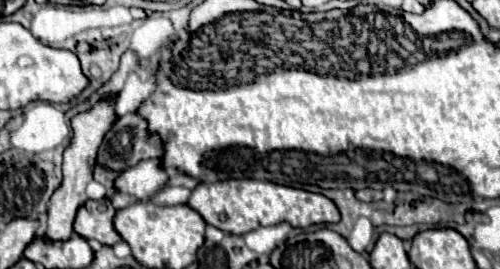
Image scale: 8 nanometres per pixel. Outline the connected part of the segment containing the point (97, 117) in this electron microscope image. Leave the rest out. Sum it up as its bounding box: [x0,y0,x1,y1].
[45,96,117,240]

